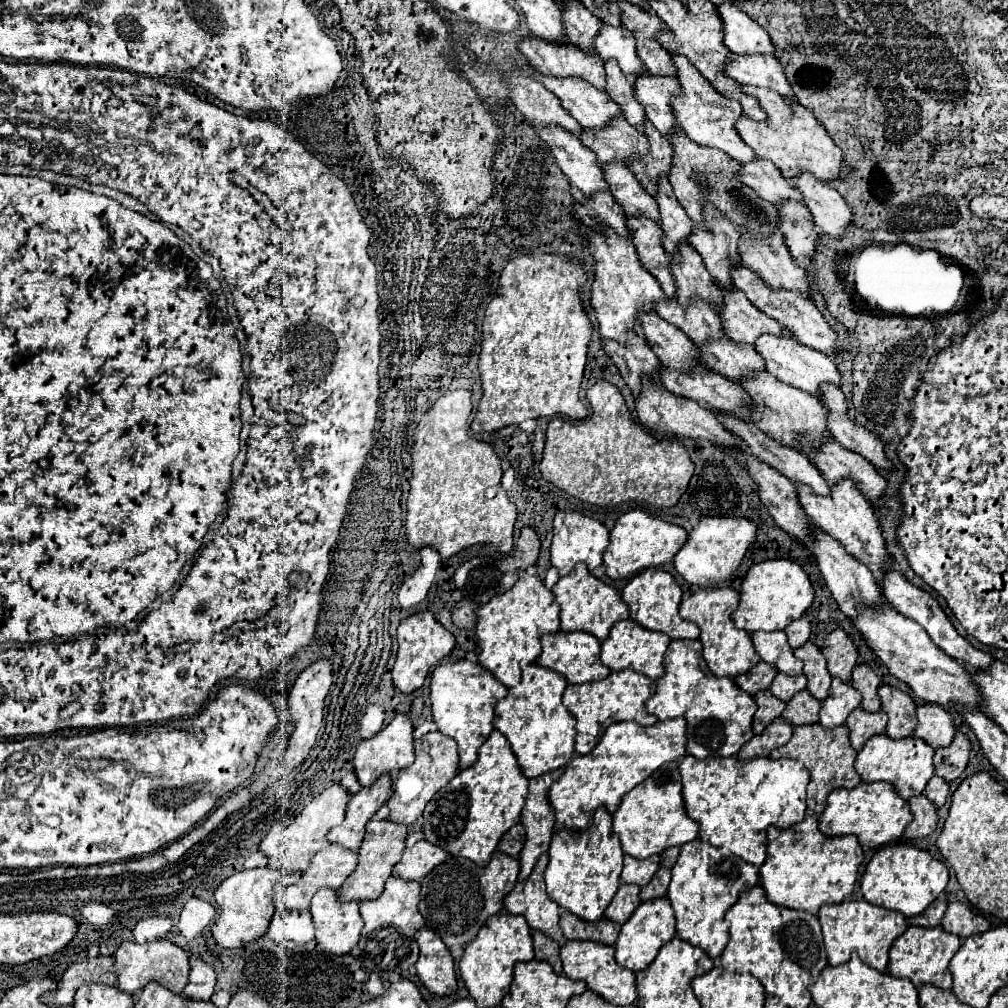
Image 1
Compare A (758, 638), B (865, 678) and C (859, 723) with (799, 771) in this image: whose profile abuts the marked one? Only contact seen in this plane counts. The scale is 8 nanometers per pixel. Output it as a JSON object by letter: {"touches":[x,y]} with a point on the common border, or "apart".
{"A":"apart","B":"apart","C":"apart"}

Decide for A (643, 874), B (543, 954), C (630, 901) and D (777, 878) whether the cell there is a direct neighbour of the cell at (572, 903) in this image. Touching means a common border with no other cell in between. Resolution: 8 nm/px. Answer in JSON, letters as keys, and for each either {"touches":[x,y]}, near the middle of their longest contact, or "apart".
{"A":{"touches":[622,869]},"B":"apart","C":{"touches":[612,899]},"D":"apart"}

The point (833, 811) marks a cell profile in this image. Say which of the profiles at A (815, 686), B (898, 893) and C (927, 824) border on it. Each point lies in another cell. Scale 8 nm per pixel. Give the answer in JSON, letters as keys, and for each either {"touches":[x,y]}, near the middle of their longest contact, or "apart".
{"A":"apart","B":{"touches":[885,845]},"C":{"touches":[911,820]}}

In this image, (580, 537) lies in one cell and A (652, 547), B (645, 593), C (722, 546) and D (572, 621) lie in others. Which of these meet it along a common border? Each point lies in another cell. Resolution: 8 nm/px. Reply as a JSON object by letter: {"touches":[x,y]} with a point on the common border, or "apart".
{"A":{"touches":[606,547]},"B":"apart","C":"apart","D":{"touches":[575,564]}}

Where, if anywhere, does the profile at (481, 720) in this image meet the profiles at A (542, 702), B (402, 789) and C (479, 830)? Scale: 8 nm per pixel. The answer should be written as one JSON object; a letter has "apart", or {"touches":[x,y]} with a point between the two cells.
{"A":{"touches":[494,708]},"B":{"touches":[456,744]},"C":{"touches":[477,751]}}

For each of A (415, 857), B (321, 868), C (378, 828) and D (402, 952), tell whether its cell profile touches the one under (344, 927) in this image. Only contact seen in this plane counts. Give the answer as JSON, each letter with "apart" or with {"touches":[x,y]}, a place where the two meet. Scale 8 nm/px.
{"A":"apart","B":{"touches":[316,893]},"C":{"touches":[345,901]},"D":{"touches":[363,923]}}

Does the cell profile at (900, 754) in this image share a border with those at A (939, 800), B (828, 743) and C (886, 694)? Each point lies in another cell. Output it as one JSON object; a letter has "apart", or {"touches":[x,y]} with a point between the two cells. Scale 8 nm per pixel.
{"A":{"touches":[927,782]},"B":{"touches":[856,770]},"C":{"touches":[896,738]}}

